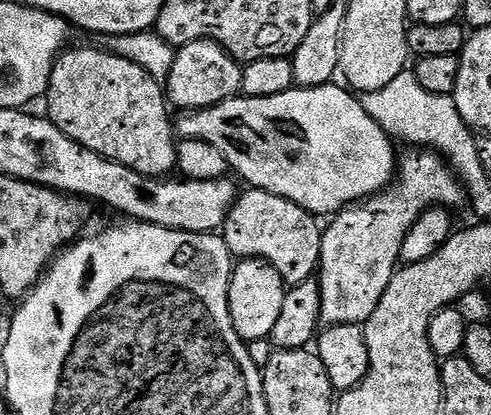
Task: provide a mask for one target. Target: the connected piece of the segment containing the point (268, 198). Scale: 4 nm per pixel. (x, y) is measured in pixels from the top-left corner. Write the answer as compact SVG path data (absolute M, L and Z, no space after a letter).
M259 189L241 190L222 228L229 256L244 261L269 263L284 279L285 284L301 283L313 278L320 266L320 236L322 227L317 216L294 205L286 195Z

